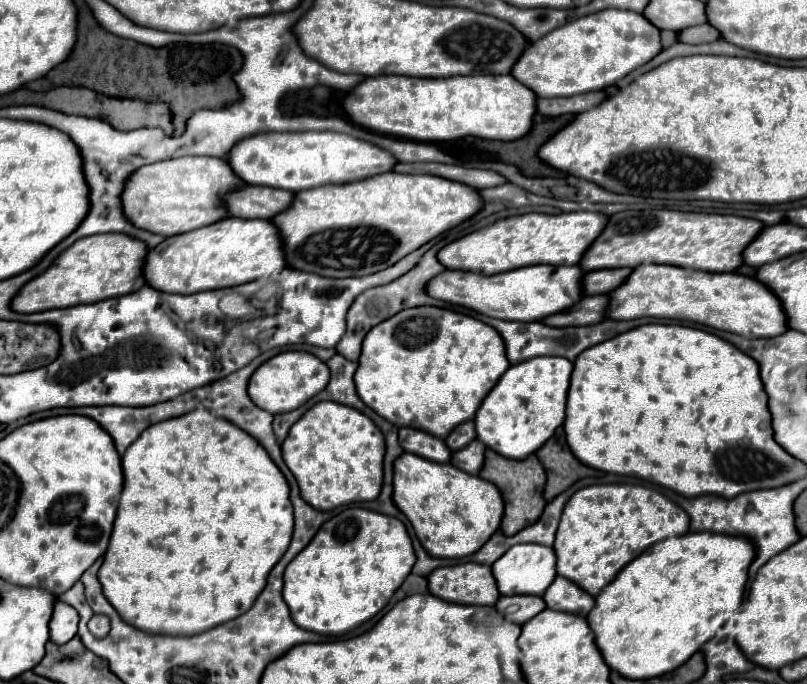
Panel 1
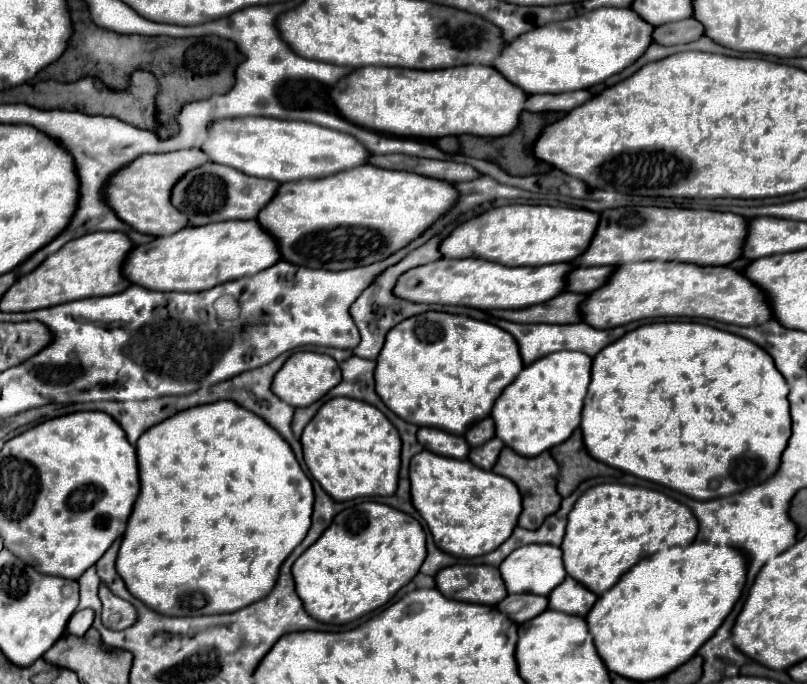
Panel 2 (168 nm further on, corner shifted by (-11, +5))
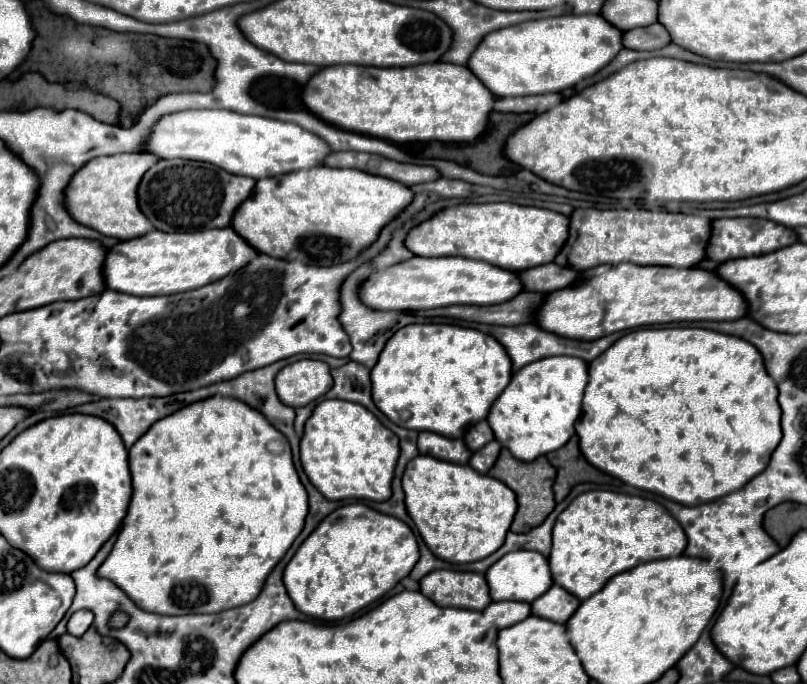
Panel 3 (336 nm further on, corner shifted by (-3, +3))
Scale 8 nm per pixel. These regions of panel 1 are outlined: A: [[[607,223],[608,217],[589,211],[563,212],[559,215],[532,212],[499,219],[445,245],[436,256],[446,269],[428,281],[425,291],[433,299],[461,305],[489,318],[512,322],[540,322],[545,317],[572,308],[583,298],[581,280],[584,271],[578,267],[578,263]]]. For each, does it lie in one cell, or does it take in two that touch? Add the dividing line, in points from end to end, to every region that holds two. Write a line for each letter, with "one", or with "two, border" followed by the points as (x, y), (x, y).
A: two, border (577, 266), (539, 263), (520, 266), (495, 274), (482, 274), (456, 268), (446, 269)

